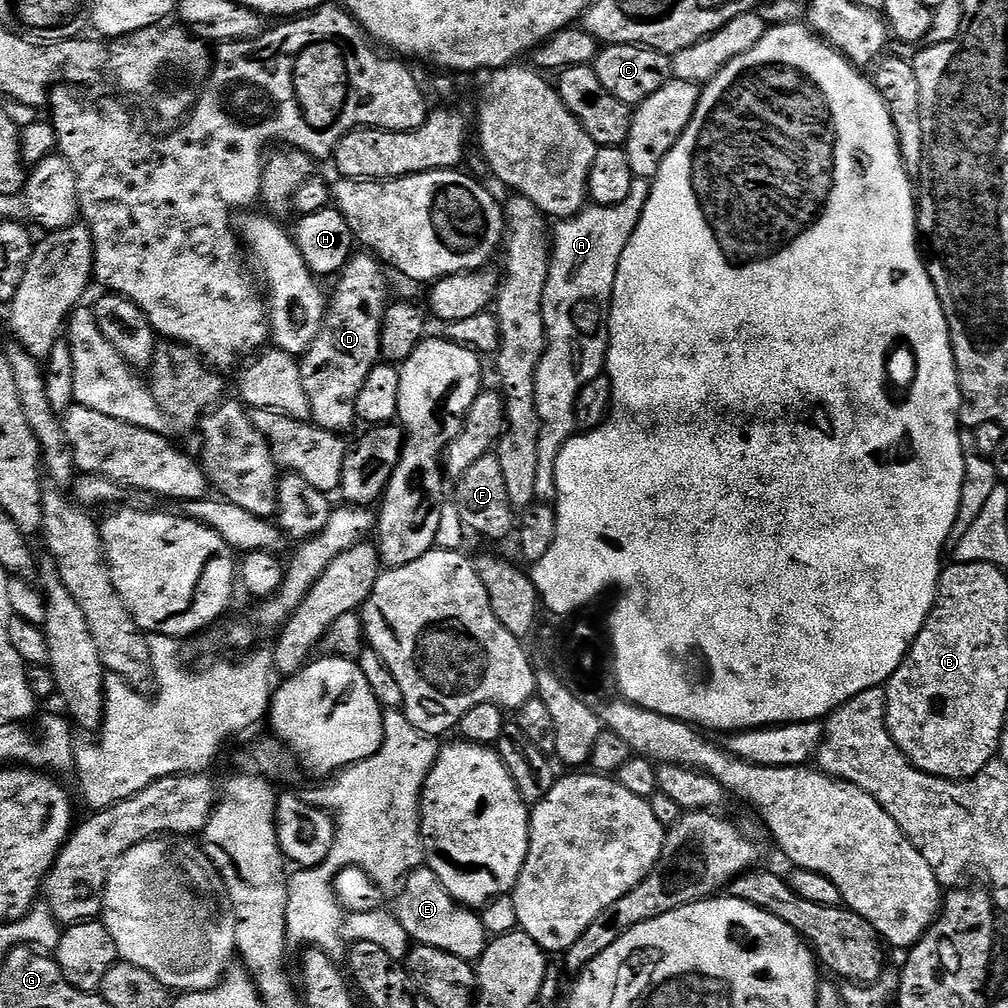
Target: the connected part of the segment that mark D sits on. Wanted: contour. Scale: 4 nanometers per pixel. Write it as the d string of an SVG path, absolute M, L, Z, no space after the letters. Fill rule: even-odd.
M353 255L344 265L335 281L336 289L330 292L318 338L298 360L302 386L310 397L311 423L337 434L347 433L347 428L357 423L358 390L362 390L370 370L382 360L380 323L390 303L389 273L375 255L364 255L368 256Z

